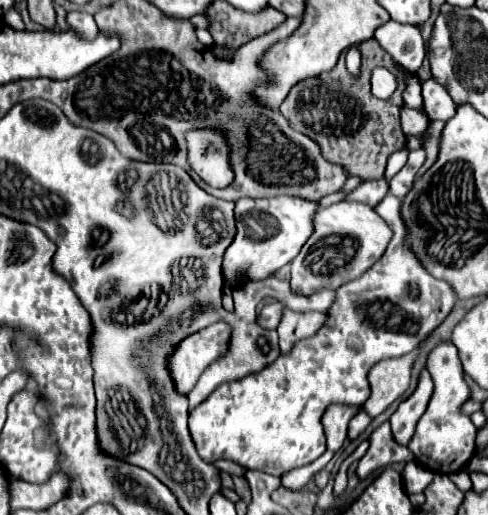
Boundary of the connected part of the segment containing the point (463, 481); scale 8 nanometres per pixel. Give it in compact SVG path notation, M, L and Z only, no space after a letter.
M463 470L458 473L449 474L448 476L463 493L472 488L470 476Z

